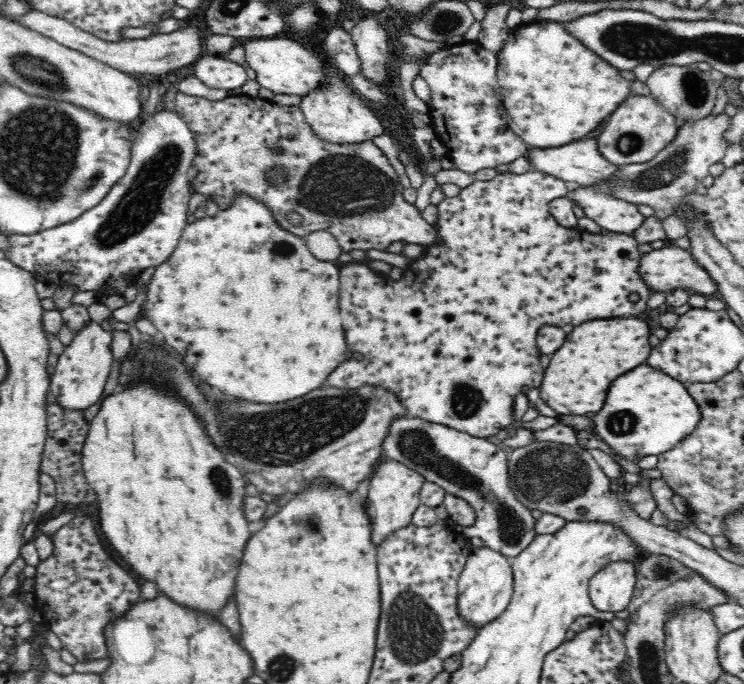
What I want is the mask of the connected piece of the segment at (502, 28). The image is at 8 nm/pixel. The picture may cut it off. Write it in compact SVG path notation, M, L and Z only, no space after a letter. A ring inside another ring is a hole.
M508 2L487 8L486 16L481 22L481 31L477 38L477 41L486 50L496 54L502 50L511 31L506 25L506 17L512 9L512 4L510 5Z

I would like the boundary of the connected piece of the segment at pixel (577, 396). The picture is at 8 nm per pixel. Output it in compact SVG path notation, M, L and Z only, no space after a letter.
M637 316L592 320L576 326L566 336L566 342L550 355L552 358L539 386L540 400L553 408L559 418L600 412L610 384L624 372L646 362L652 348L648 341L650 335L648 324Z

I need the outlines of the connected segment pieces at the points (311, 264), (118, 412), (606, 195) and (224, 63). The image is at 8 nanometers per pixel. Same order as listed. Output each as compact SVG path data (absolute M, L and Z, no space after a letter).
M246 193L237 194L233 203L228 208L220 209L216 215L206 215L188 224L174 248L174 254L170 254L172 258L168 258L168 262L162 262L162 266L155 267L152 282L147 285L146 300L141 312L141 316L154 322L153 325L162 332L164 340L184 358L184 362L190 368L194 368L200 374L204 382L216 386L220 392L228 396L244 398L254 403L278 404L304 396L310 393L310 390L324 386L323 382L328 375L347 357L347 344L338 302L339 266L332 261L314 258L308 252L304 238L288 234L288 230L282 230L278 224L268 206Z
M150 384L126 386L120 392L106 396L102 401L98 413L89 423L89 434L83 447L81 462L88 484L98 494L100 530L108 540L110 548L114 552L118 552L118 556L122 560L126 560L130 570L144 580L156 582L164 594L168 594L172 600L176 600L180 604L200 610L200 613L216 614L216 612L220 612L220 608L228 602L228 598L234 592L234 584L236 584L234 576L238 574L242 550L244 550L248 538L252 536L248 527L249 520L243 513L244 498L248 495L248 490L245 488L246 479L238 469L225 460L224 454L212 444L206 428L202 426L202 422L194 414L194 410L190 406L186 406L184 402L180 402L178 398L174 398L174 394L168 392L166 388L154 388Z
M580 186L564 193L578 208L584 210L585 216L604 230L630 235L644 224L645 217L636 204L616 198L610 192Z
M203 54L192 64L194 76L205 86L230 91L241 88L252 74L242 65L228 60Z

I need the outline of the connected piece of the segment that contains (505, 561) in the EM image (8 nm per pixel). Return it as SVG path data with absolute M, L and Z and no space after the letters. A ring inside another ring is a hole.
M486 545L473 548L457 582L458 613L464 617L466 623L480 628L492 622L506 610L514 592L514 581L512 581L514 577L512 577L513 571L509 559Z

